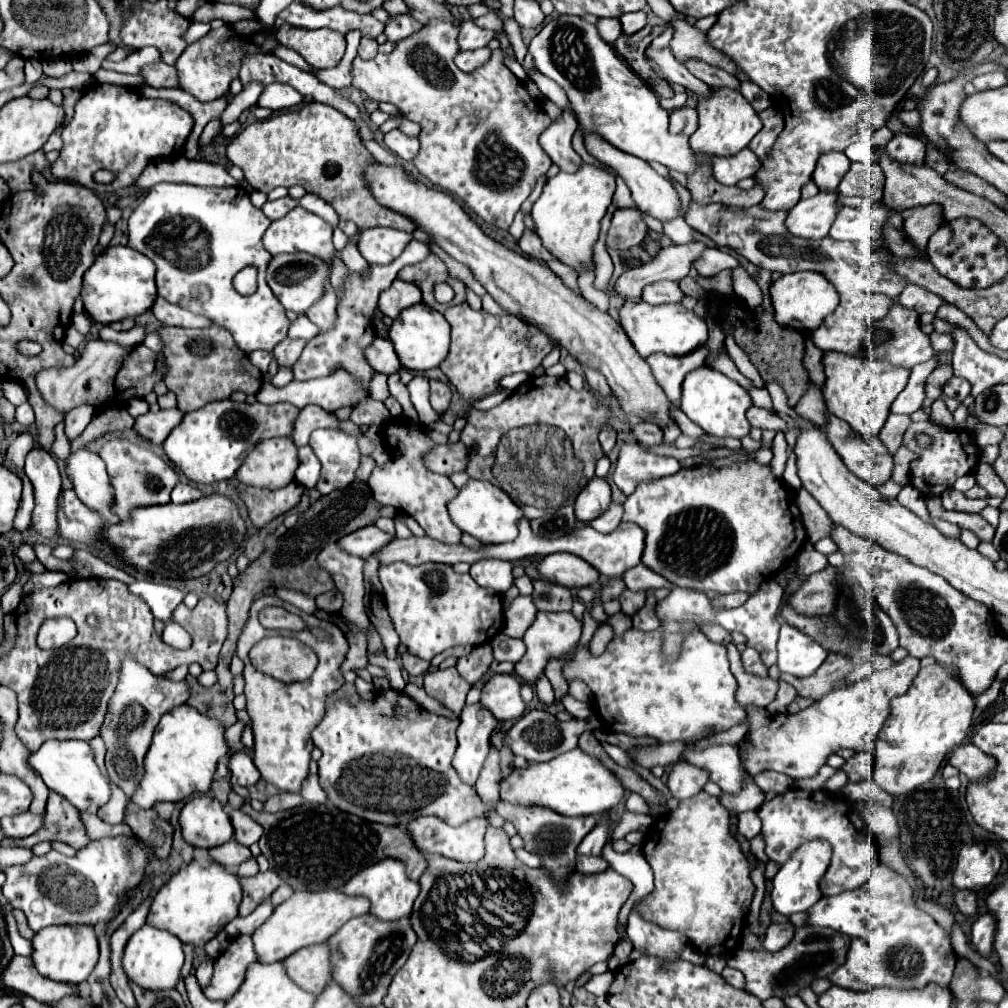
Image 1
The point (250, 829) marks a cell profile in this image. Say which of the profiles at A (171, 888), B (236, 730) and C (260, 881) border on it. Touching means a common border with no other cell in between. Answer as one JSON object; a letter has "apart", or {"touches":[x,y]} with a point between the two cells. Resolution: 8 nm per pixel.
{"A":"apart","B":"apart","C":"apart"}

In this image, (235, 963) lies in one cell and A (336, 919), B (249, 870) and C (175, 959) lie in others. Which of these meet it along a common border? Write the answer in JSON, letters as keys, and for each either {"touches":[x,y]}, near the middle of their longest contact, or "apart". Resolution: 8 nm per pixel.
{"A":{"touches":[254,948]},"B":"apart","C":"apart"}

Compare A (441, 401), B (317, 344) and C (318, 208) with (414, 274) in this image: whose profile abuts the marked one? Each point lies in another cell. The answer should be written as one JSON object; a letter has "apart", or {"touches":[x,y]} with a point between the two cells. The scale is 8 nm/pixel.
{"A":"apart","B":{"touches":[411,264]},"C":"apart"}

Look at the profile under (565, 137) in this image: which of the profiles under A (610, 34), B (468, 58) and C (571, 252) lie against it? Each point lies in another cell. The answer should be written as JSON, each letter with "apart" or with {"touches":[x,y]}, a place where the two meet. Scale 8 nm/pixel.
{"A":"apart","B":"apart","C":{"touches":[573,170]}}

